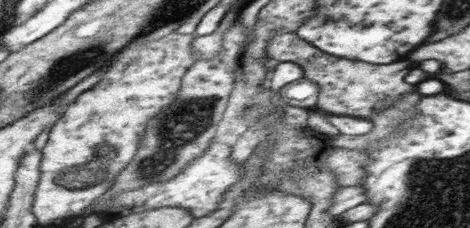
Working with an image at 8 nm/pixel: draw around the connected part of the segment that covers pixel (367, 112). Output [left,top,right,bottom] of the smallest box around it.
[267,31,422,122]

